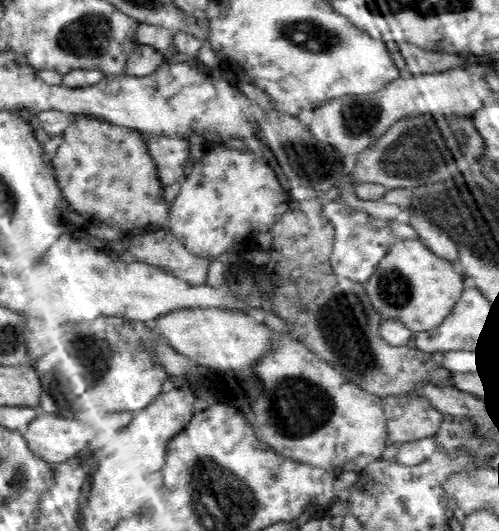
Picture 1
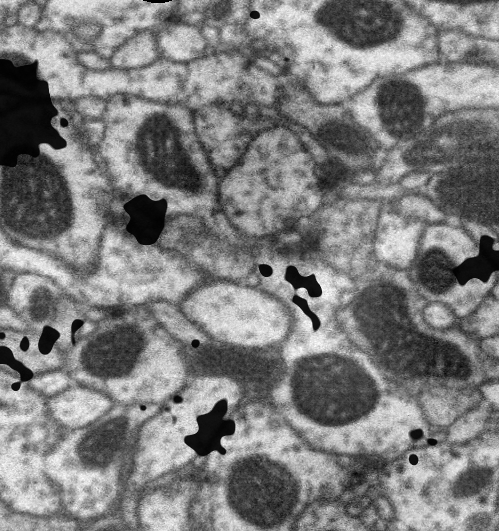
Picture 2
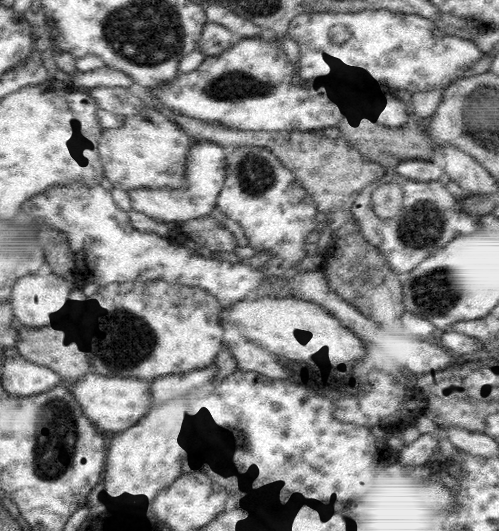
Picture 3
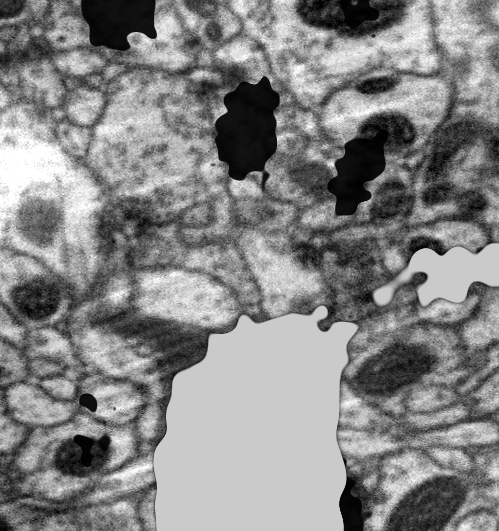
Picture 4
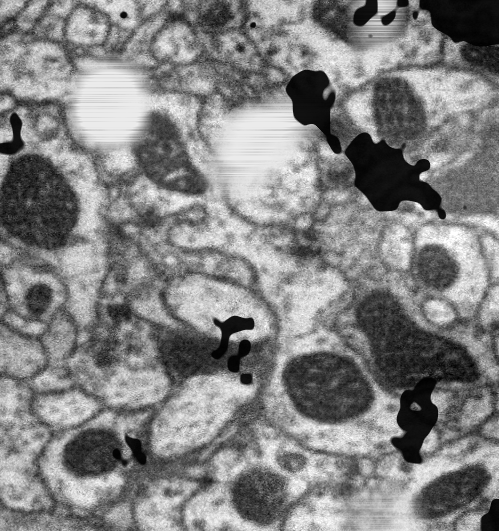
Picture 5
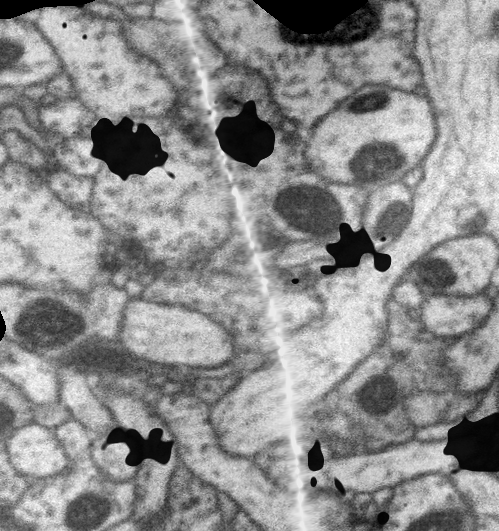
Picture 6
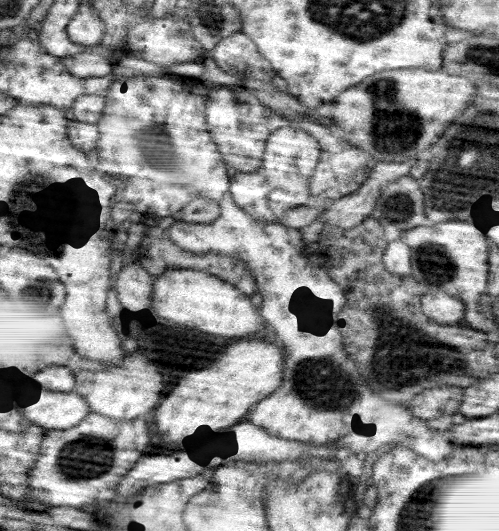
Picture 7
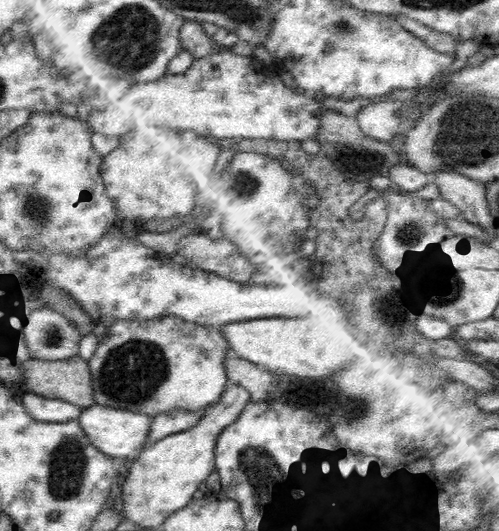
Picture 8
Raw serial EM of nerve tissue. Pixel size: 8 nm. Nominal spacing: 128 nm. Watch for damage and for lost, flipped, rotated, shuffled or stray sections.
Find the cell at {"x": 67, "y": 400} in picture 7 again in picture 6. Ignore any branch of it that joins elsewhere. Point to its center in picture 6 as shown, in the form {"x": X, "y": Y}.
{"x": 34, "y": 450}

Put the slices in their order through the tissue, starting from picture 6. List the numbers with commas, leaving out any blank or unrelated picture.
6, 4, 7, 5, 2, 1, 8, 3

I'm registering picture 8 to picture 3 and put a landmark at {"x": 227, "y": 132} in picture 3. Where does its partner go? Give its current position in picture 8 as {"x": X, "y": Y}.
{"x": 214, "y": 139}

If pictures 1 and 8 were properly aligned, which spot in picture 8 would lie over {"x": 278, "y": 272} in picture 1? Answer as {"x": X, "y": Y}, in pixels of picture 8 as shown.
{"x": 321, "y": 266}

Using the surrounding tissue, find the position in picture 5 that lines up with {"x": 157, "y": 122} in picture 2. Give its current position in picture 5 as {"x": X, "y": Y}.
{"x": 157, "y": 122}

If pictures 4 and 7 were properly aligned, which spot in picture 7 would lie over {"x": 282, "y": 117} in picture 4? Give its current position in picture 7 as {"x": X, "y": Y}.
{"x": 286, "y": 119}

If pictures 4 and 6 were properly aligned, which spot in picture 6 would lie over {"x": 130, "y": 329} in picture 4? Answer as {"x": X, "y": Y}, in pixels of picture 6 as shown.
{"x": 135, "y": 370}

